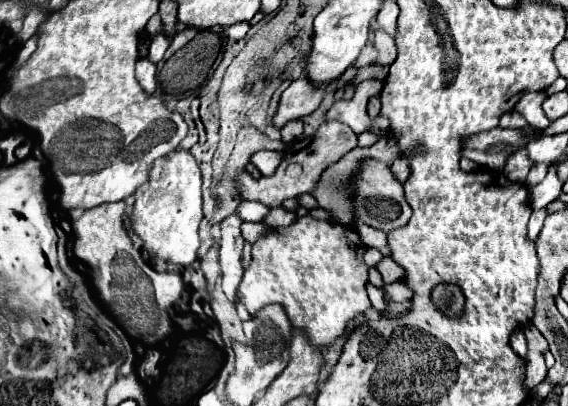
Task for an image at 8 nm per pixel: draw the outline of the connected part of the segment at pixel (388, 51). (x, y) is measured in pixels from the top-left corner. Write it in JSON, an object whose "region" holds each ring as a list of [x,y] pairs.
{"region":[[[375,30],[375,32],[373,32],[373,46],[375,46],[375,50],[377,50],[375,62],[389,66],[389,64],[395,60],[395,56],[397,56],[397,48],[395,48],[393,38],[391,38],[391,40],[379,40],[379,38],[377,38],[379,34],[387,34],[387,32],[383,32],[383,30]]]}

